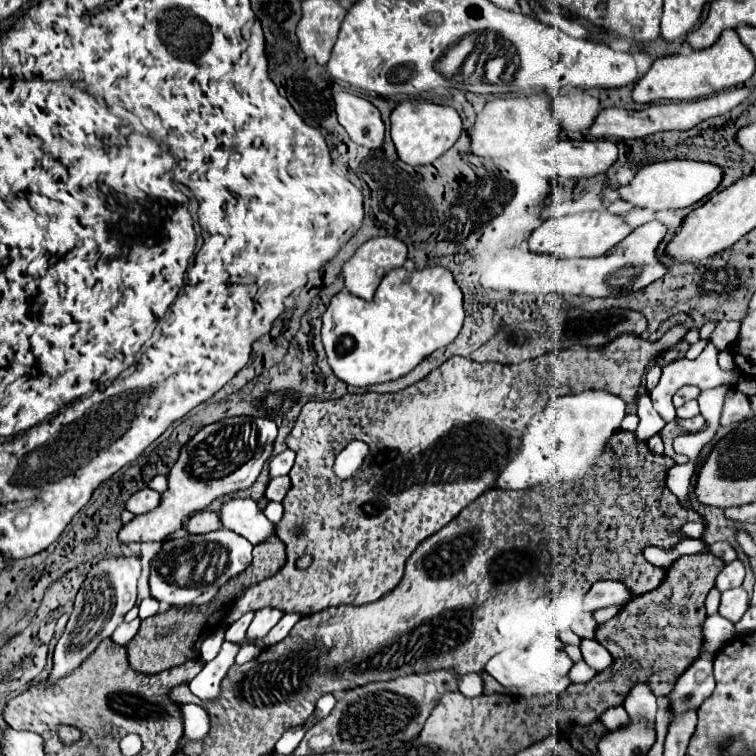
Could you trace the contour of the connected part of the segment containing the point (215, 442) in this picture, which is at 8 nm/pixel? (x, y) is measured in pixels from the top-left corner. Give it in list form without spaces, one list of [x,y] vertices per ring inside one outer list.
[[[237,416],[237,418],[225,418],[219,420],[215,424],[209,424],[205,428],[201,428],[183,448],[179,454],[179,460],[175,462],[175,466],[169,472],[169,490],[165,494],[161,494],[161,504],[147,514],[139,514],[135,516],[131,522],[127,522],[121,530],[119,530],[119,542],[121,544],[129,544],[129,542],[149,542],[149,540],[167,540],[171,538],[181,526],[183,522],[195,514],[205,510],[215,498],[227,496],[231,492],[237,490],[245,490],[249,486],[253,486],[253,482],[259,478],[265,462],[271,458],[273,452],[273,442],[277,438],[277,424],[273,420],[267,418],[249,418],[249,416]]]

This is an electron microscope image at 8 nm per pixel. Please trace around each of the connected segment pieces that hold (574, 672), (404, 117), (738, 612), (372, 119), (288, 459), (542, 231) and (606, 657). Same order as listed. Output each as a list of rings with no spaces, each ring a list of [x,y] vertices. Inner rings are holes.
[[[581,660],[581,662],[577,662],[577,664],[573,664],[571,670],[569,670],[569,680],[573,682],[573,684],[581,684],[581,682],[589,682],[591,678],[593,678],[593,670]]]
[[[405,100],[391,112],[391,138],[395,142],[399,158],[409,166],[435,162],[459,140],[461,130],[463,130],[461,116],[451,106]]]
[[[735,588],[735,590],[729,590],[729,592],[723,592],[721,594],[721,608],[719,608],[719,614],[725,616],[727,620],[731,620],[733,624],[737,620],[741,620],[741,616],[747,612],[749,608],[749,596],[743,588]]]
[[[337,90],[333,94],[333,100],[339,124],[347,130],[353,142],[371,150],[383,146],[385,124],[379,110],[369,100],[343,90]]]
[[[285,450],[283,454],[273,456],[273,460],[271,460],[271,478],[281,476],[281,474],[289,474],[289,470],[293,468],[293,462],[295,462],[293,450]]]
[[[579,212],[561,218],[547,218],[529,236],[529,250],[535,254],[551,254],[557,258],[593,258],[601,256],[629,236],[631,228],[621,216],[611,212]]]
[[[583,640],[581,642],[581,652],[583,660],[595,670],[605,670],[611,666],[611,654],[597,642],[597,640]]]

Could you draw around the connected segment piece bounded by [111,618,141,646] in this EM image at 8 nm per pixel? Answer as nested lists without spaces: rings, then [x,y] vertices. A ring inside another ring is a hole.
[[[135,618],[133,622],[123,622],[115,632],[113,632],[113,640],[117,642],[117,644],[129,644],[129,640],[133,640],[133,636],[137,634],[137,630],[139,630],[139,618]]]

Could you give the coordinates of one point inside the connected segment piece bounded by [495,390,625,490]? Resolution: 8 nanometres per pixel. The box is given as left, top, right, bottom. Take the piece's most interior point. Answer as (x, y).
(566, 438)

